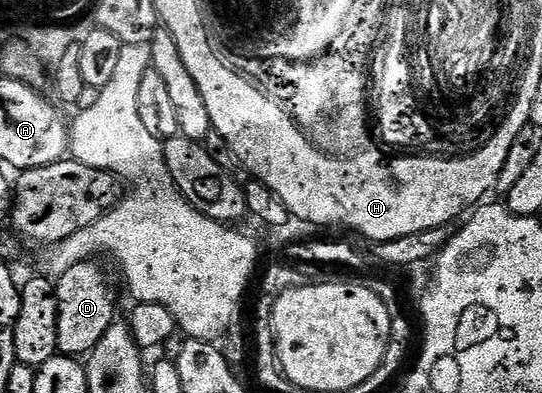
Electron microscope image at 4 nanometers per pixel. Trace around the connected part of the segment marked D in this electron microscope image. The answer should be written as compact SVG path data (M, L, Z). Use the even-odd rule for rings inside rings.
M88 260L73 264L73 268L69 268L69 272L65 272L65 276L55 282L59 301L57 344L60 355L90 355L92 348L105 336L107 329L117 321L115 294L111 291L111 282L97 263L98 261Z

